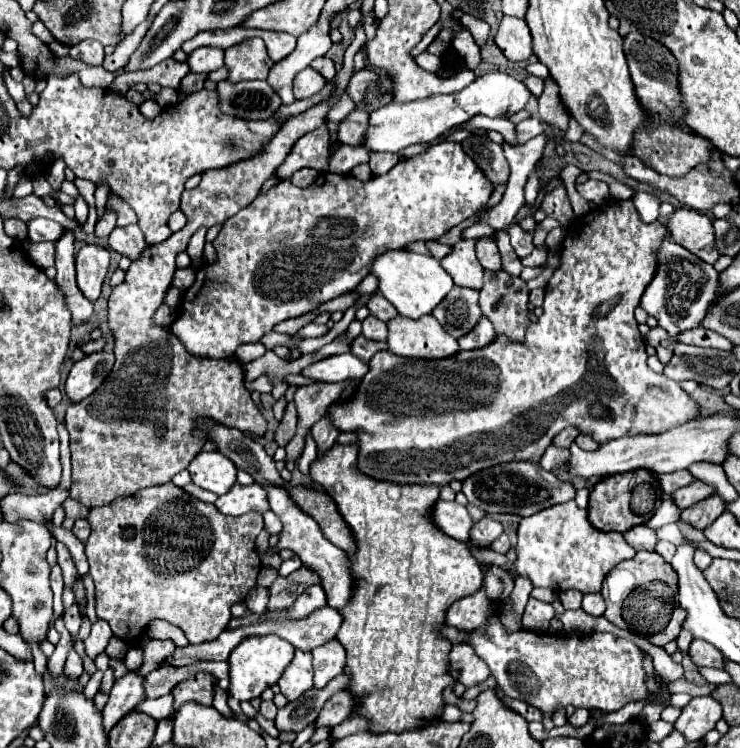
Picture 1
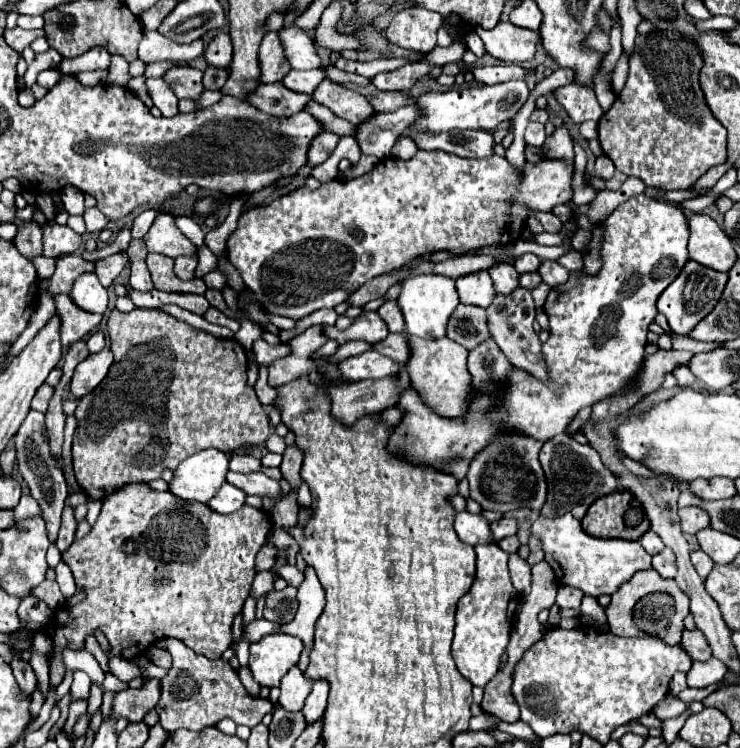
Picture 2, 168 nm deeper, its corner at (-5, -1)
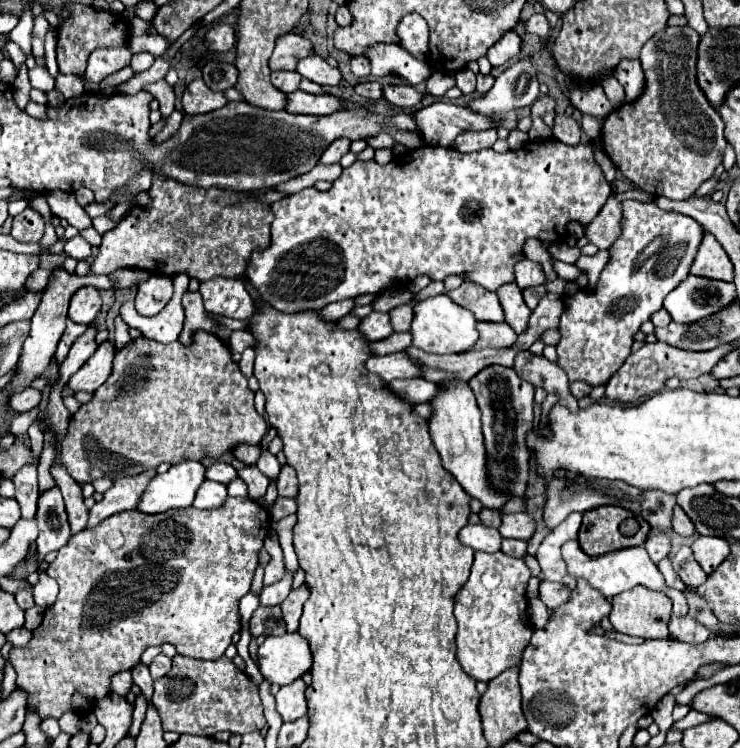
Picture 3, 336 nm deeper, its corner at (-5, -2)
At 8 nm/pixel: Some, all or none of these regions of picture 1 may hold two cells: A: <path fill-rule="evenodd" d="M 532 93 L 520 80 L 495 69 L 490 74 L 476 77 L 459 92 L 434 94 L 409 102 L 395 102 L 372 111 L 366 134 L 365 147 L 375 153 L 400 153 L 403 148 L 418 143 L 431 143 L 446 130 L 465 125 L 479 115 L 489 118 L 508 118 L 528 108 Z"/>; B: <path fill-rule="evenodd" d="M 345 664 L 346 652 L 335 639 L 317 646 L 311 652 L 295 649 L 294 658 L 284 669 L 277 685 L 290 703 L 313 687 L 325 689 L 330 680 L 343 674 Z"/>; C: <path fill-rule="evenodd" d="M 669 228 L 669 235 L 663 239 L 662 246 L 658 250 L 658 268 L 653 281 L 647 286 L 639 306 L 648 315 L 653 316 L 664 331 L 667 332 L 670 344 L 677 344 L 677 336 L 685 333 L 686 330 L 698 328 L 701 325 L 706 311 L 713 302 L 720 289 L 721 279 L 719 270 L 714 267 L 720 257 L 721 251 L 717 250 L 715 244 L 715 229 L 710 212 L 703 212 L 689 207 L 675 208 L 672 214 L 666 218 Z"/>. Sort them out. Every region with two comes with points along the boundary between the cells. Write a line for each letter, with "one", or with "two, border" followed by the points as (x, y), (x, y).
A: one
B: two, border (311, 652), (312, 669), (313, 686)
C: two, border (669, 234), (678, 244), (712, 265)

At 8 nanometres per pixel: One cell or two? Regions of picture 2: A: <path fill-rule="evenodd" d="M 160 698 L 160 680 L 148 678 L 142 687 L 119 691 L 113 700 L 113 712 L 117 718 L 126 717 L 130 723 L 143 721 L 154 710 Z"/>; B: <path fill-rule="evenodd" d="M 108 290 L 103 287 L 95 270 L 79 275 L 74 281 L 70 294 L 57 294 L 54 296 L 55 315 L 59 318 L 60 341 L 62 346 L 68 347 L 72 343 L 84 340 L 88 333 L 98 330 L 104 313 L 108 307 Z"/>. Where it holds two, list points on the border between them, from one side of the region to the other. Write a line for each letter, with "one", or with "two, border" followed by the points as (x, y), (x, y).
A: one
B: two, border (70, 293), (71, 299), (84, 310), (101, 314)

